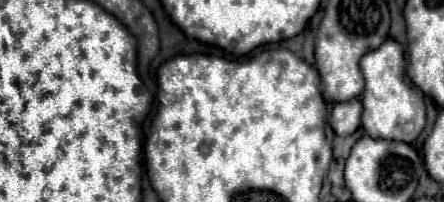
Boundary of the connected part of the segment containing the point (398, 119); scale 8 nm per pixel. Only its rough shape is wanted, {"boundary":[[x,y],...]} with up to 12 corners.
{"boundary":[[386,40],[360,58],[362,128],[414,142],[424,94],[404,80],[404,52]]}

